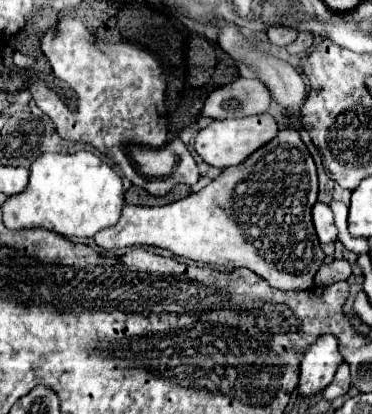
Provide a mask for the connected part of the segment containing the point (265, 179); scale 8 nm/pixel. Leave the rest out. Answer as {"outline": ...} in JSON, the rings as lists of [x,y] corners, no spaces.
{"outline":[[[293,123],[285,125],[269,145],[257,149],[241,165],[227,167],[217,179],[213,179],[205,189],[195,195],[187,195],[175,203],[163,207],[139,207],[125,205],[119,221],[99,231],[93,239],[97,247],[117,249],[133,245],[153,245],[169,249],[175,255],[181,255],[191,261],[201,261],[209,265],[223,265],[229,269],[247,267],[267,279],[275,289],[311,289],[315,275],[325,261],[319,239],[315,237],[315,227],[311,221],[311,207],[317,199],[317,171],[313,157],[305,143],[299,137],[299,131]]]}

